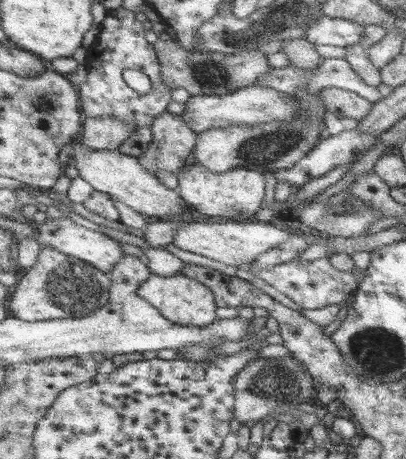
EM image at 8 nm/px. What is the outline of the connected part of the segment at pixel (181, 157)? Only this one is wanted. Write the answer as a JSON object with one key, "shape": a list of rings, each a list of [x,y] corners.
{"shape":[[[163,113],[161,117],[156,119],[153,126],[154,140],[148,151],[139,157],[143,166],[150,169],[152,173],[159,175],[163,171],[173,171],[177,173],[178,169],[186,167],[188,159],[193,157],[197,149],[199,134],[182,118],[182,114]]]}

